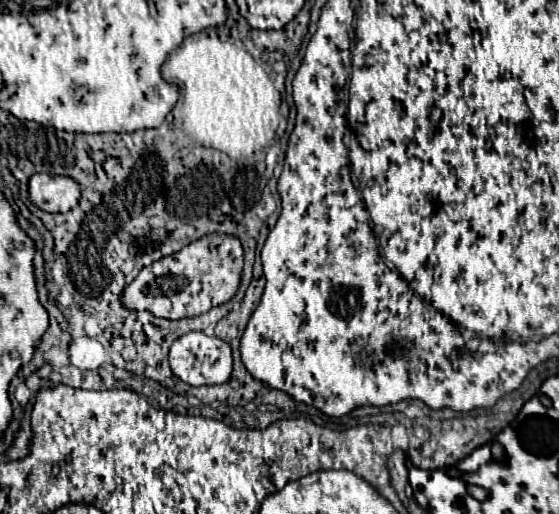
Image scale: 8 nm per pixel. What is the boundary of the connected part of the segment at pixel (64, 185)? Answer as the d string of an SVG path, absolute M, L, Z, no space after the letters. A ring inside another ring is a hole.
M35 173L29 179L29 199L47 213L67 213L79 201L79 185L69 177Z

